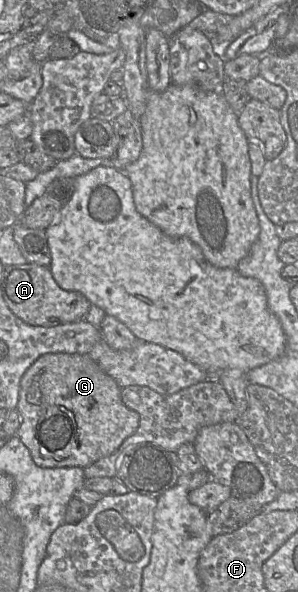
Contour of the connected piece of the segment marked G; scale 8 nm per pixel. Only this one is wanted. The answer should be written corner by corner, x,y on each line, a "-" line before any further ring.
47,353
37,358
21,378
19,401
16,408
21,416
17,436
29,449
35,464
43,468
82,467
85,468
101,458
113,454
124,440
136,432
139,426
139,414
127,408
121,399
121,387
106,374
87,354

